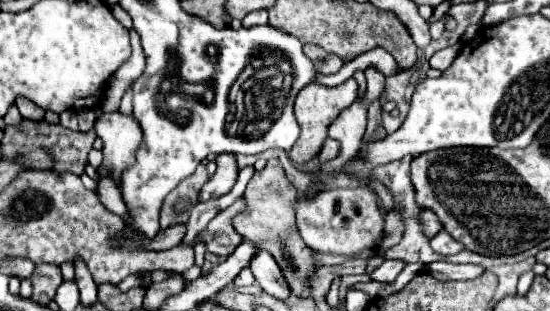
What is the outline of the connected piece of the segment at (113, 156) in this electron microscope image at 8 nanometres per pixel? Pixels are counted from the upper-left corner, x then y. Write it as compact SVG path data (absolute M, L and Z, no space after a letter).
M113 112L113 114L101 114L97 118L95 134L103 140L103 166L101 166L101 170L111 168L113 170L113 178L119 184L121 170L125 170L125 166L129 166L133 162L137 146L141 144L141 138L143 138L141 128L137 126L137 120L133 116L123 116L119 112Z

